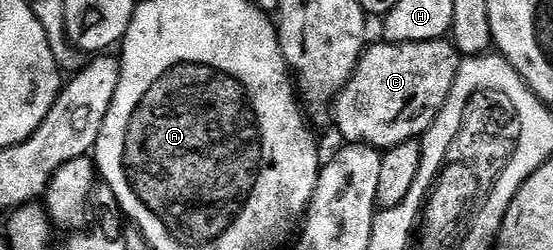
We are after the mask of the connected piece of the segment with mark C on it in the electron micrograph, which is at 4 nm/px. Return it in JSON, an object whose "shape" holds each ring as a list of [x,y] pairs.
{"shape":[[[383,39],[379,43],[380,45],[368,44],[364,48],[363,56],[355,65],[354,75],[335,99],[333,122],[344,137],[344,142],[371,145],[375,149],[386,151],[406,141],[422,138],[430,129],[441,107],[445,107],[449,99],[449,91],[453,91],[461,54],[447,39],[425,42],[391,42]]]}

